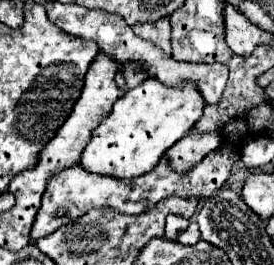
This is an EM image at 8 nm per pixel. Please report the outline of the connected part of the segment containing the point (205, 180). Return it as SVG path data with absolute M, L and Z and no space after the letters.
M219 145L215 151L207 153L197 165L193 165L187 173L175 171L171 167L169 159L161 157L161 161L155 165L155 169L151 169L149 173L145 173L141 177L133 177L133 179L117 179L117 177L105 177L99 173L89 173L87 169L83 169L77 163L69 169L63 169L59 173L51 175L47 189L43 193L41 209L39 209L35 225L31 229L31 239L35 241L43 235L49 235L49 233L57 231L61 225L67 225L69 221L85 215L91 209L99 209L99 207L109 207L109 209L115 209L125 215L139 215L169 195L207 199L223 187L223 183L227 181L227 177L231 173L231 167L239 159L241 159L241 155L235 145Z

